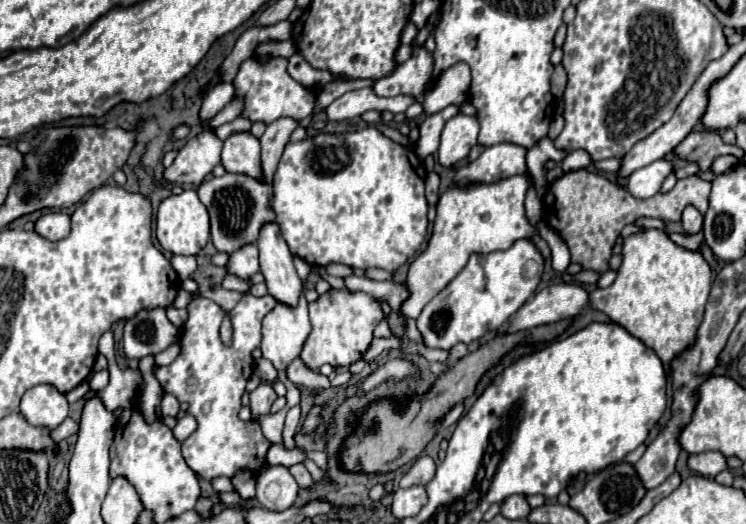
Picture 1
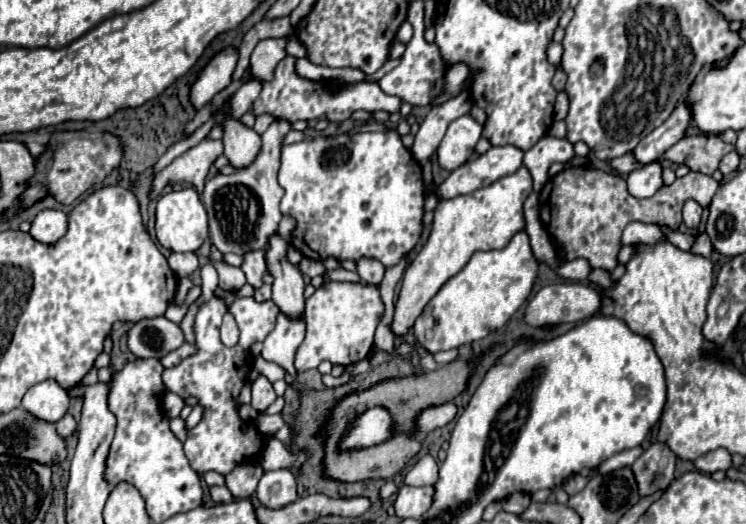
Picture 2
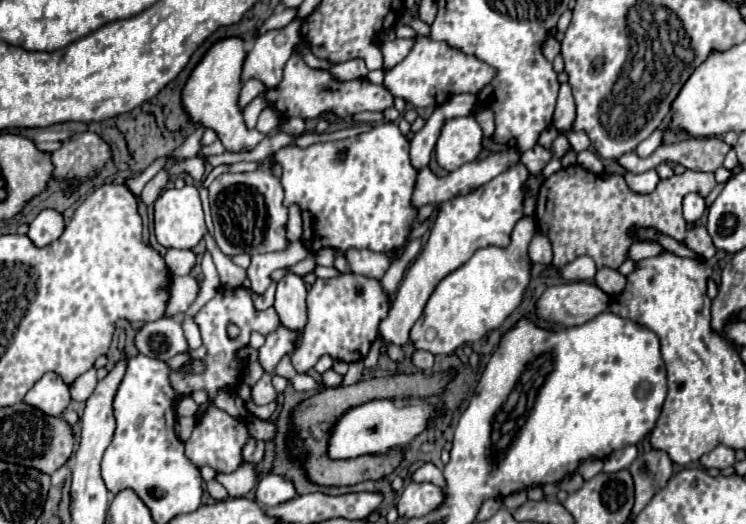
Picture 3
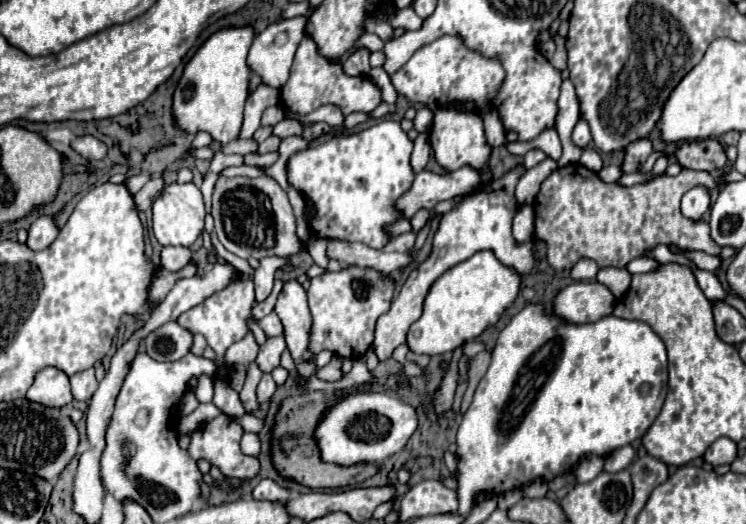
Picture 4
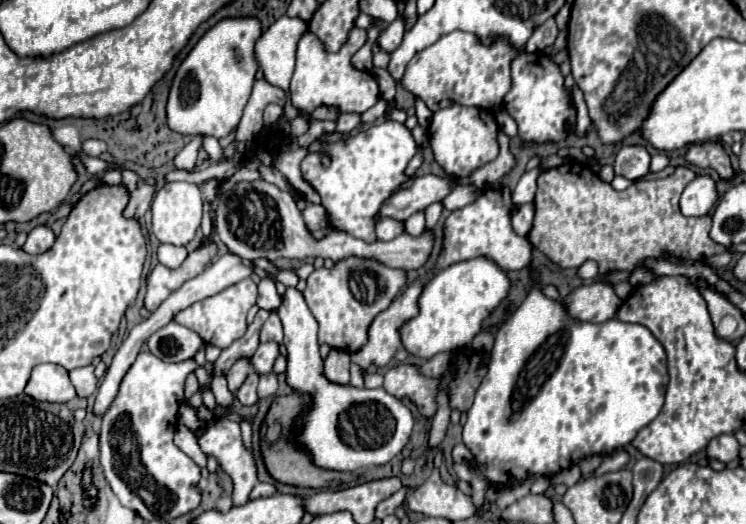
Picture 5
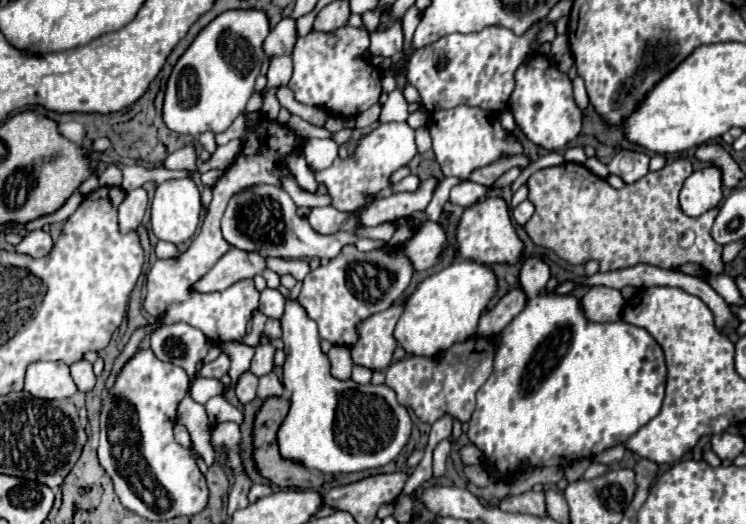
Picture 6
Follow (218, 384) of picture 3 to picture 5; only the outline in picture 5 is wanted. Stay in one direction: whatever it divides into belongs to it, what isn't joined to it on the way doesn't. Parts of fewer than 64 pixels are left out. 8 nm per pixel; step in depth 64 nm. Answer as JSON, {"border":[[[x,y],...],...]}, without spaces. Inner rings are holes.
{"border":[[[238,282],[226,290],[222,290],[216,296],[204,298],[200,302],[194,302],[192,306],[180,310],[180,314],[176,314],[176,322],[184,324],[192,330],[196,330],[198,334],[202,334],[202,338],[218,348],[228,348],[234,340],[242,338],[246,332],[246,314],[248,310],[256,304],[258,292],[256,292],[256,284],[254,282]],[[268,318],[264,323],[260,331],[260,342],[275,341],[282,343],[283,340],[283,326],[281,330],[281,324],[279,320]]]}

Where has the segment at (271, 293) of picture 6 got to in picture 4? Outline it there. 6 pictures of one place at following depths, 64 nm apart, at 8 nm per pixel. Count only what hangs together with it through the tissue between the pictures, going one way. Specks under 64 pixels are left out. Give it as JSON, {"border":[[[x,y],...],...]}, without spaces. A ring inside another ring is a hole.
{"border":[[[262,258],[260,266],[256,268],[254,274],[254,284],[256,284],[256,300],[264,302],[274,286],[274,272],[276,268],[280,268],[282,264],[286,264],[286,258]]]}

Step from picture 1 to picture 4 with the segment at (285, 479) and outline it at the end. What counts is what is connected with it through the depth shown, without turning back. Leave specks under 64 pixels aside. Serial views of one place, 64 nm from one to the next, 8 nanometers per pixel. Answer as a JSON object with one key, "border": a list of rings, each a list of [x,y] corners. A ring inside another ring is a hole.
{"border":[[[260,480],[258,486],[254,488],[252,496],[256,500],[282,500],[284,502],[284,500],[288,500],[288,490],[282,488],[282,486],[278,486],[272,480]]]}

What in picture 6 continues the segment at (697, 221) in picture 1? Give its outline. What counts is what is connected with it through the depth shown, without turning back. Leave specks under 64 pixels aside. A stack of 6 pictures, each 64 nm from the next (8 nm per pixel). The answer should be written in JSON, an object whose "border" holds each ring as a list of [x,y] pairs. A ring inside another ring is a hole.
{"border":[[[706,164],[702,170],[692,172],[680,192],[680,206],[688,216],[700,216],[718,206],[724,198],[722,170],[716,164]]]}

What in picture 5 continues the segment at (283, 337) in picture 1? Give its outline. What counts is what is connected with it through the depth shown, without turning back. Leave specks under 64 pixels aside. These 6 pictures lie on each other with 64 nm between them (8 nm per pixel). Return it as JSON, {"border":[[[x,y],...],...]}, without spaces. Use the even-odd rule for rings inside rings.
{"border":[[[264,342],[264,344],[260,344],[258,350],[254,352],[254,356],[250,358],[252,368],[256,370],[256,374],[262,376],[262,374],[272,372],[276,356],[278,356],[278,344],[276,342]]]}

